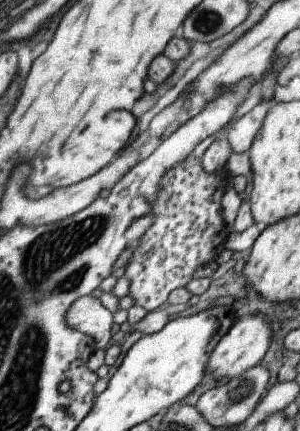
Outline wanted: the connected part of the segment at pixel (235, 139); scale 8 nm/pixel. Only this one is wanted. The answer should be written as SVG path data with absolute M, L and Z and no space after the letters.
M273 100L271 102L265 101L265 103L258 102L252 109L249 109L249 111L229 125L224 136L227 138L233 152L240 154L248 151L256 131L263 123L263 117L267 113L267 109L273 102Z

